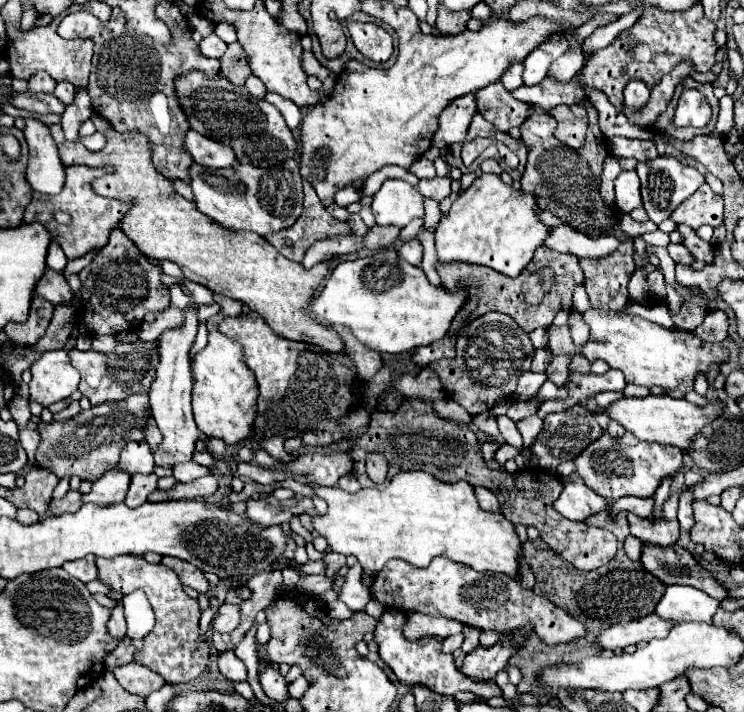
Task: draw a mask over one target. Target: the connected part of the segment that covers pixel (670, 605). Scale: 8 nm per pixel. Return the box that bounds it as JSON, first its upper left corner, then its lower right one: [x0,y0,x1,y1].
[656,585,720,623]

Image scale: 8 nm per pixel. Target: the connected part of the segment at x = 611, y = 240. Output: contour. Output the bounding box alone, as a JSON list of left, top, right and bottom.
[544,225,618,257]

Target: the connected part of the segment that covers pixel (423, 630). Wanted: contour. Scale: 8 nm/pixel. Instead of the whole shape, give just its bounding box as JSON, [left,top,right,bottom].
[406,613,462,641]

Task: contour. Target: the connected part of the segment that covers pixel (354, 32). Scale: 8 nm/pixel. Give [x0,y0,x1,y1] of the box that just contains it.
[348,21,392,62]

